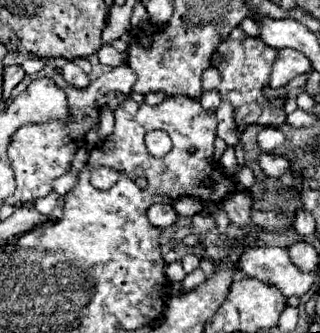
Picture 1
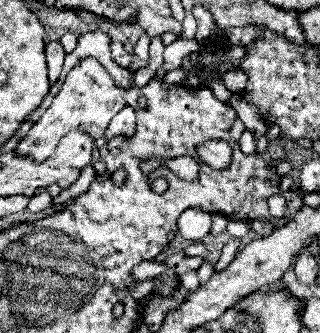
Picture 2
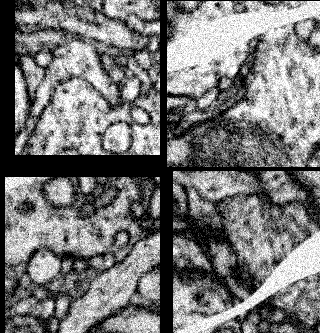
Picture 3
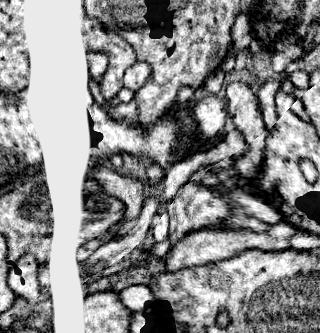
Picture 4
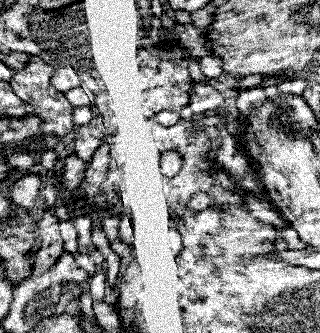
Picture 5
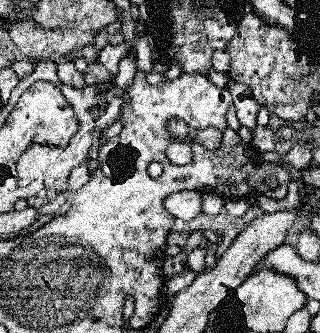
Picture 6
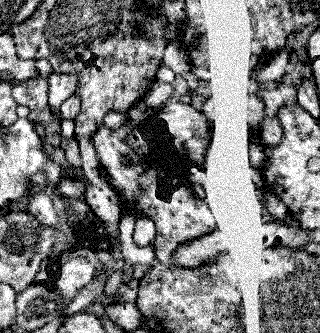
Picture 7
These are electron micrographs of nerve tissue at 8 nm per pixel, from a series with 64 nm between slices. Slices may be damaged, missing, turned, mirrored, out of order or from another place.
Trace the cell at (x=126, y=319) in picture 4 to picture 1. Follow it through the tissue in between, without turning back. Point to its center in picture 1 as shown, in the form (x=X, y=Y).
(x=248, y=306)

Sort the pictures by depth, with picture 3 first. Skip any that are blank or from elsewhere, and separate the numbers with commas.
3, 2, 6, 1, 5, 7, 4

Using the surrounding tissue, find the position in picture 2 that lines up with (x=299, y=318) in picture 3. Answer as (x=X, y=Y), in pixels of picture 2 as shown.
(x=296, y=134)

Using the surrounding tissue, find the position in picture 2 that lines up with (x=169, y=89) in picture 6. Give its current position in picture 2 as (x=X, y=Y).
(x=181, y=102)

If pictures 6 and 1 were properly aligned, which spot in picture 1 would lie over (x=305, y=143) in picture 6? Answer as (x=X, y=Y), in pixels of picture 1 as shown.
(x=287, y=148)

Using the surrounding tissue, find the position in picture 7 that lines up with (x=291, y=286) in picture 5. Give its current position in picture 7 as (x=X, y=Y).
(x=271, y=271)

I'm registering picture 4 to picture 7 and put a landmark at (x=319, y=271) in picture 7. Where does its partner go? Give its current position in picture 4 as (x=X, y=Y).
(x=319, y=272)

